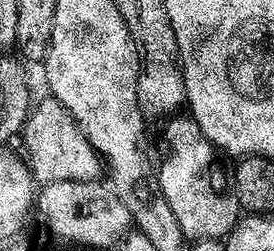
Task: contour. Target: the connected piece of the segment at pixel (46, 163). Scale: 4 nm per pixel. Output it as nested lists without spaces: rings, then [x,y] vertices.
[[[44,97],[44,102],[34,103],[27,115],[23,137],[27,144],[32,175],[39,184],[48,182],[94,182],[100,177],[101,155],[91,146],[82,127],[56,98]]]

